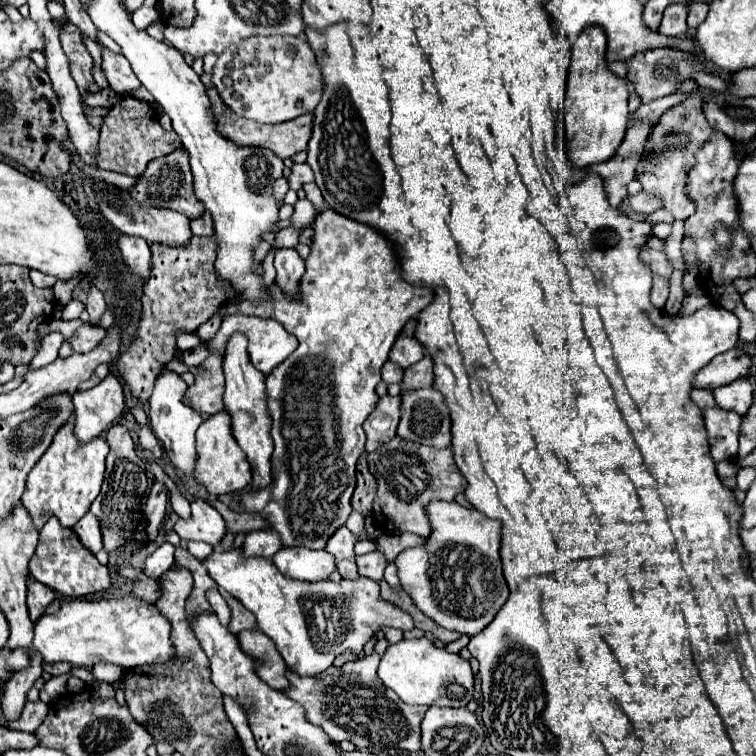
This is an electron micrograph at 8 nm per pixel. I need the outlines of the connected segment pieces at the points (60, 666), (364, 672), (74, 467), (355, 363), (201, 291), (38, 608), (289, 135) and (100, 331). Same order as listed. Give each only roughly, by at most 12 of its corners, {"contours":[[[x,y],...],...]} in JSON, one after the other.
{"contours":[[[68,662],[44,664],[44,672],[52,676],[70,674]],[[372,654],[284,694],[336,744],[418,752],[428,706],[408,706]],[[66,422],[30,470],[34,528],[72,528],[100,494],[106,438]],[[324,210],[298,348],[266,378],[284,546],[346,524],[380,368],[432,300],[374,226]],[[216,238],[150,244],[138,338],[118,374],[148,404],[176,334],[232,298]],[[36,580],[28,582],[28,610],[36,622],[56,594]],[[210,96],[218,130],[236,144],[290,158],[308,148],[312,112],[264,126]],[[84,324],[74,332],[74,352],[94,350],[106,328]]]}

